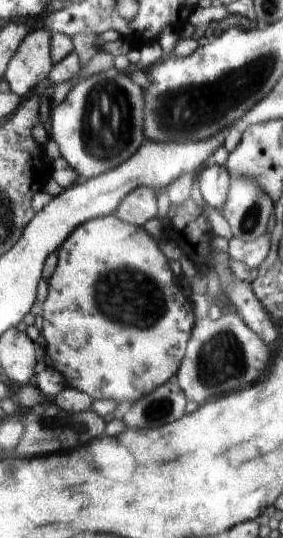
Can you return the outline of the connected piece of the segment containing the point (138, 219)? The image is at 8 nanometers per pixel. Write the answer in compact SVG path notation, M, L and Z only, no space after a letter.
M140 186L138 190L132 190L128 198L120 204L116 214L122 218L122 222L144 226L148 220L158 216L158 192L150 186Z

